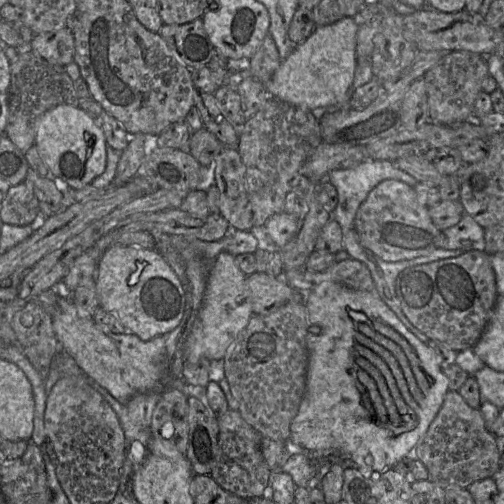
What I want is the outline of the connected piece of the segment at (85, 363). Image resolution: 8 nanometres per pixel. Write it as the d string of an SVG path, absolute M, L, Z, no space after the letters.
M61 297L58 300L53 328L60 350L72 357L86 376L106 389L120 403L127 403L136 394L166 388L166 336L143 341L133 333L104 332L93 317L79 315L70 297Z

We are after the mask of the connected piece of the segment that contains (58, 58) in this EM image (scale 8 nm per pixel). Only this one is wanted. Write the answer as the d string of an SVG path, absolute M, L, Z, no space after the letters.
M67 27L35 34L30 45L33 52L50 63L67 66L73 61L75 38L72 30Z

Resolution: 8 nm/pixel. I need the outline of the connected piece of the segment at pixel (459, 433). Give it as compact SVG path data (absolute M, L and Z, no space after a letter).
M448 391L443 405L427 433L413 451L429 472L429 480L442 487L469 487L473 482L492 477L499 469L502 441L489 430L479 408L470 407L458 391Z

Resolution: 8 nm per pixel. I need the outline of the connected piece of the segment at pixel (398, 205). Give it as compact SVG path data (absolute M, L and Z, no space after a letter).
M387 179L368 194L355 217L355 229L362 246L387 262L410 260L440 248L440 231L433 223L428 207L418 200L414 187Z

